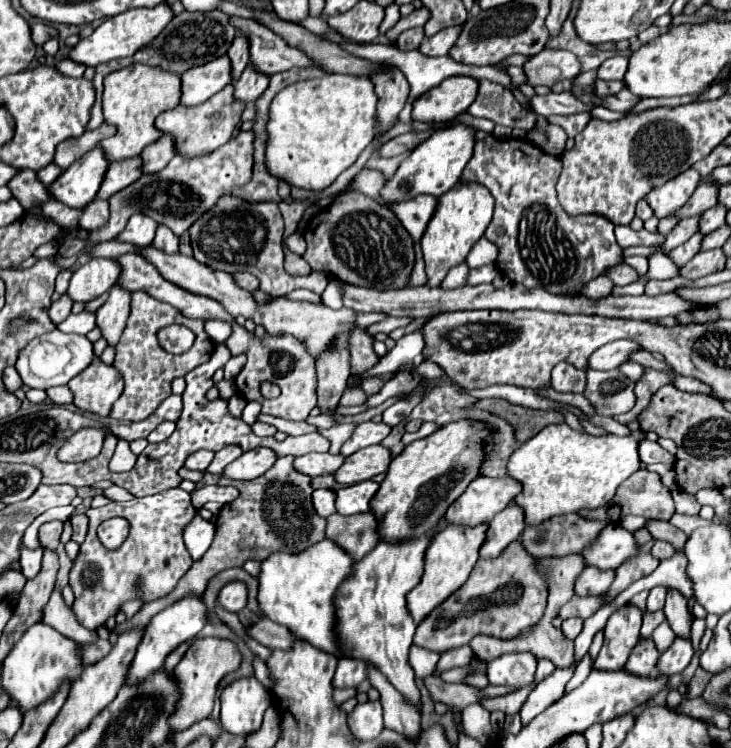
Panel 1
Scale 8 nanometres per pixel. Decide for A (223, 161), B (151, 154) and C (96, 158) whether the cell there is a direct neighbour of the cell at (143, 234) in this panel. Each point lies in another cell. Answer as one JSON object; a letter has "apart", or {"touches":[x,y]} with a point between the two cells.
{"A":{"touches":[132,215]},"B":"apart","C":"apart"}

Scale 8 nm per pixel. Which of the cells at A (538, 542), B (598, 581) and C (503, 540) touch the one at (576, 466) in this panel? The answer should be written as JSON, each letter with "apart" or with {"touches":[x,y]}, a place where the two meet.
{"A":{"touches":[551,517]},"B":"apart","C":{"touches":[523,510]}}

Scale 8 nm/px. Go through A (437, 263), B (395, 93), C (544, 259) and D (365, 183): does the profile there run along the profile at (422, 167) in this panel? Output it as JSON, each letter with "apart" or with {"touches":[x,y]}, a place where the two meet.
{"A":{"touches":[448,190]},"B":"apart","C":{"touches":[467,162]},"D":{"touches":[382,187]}}

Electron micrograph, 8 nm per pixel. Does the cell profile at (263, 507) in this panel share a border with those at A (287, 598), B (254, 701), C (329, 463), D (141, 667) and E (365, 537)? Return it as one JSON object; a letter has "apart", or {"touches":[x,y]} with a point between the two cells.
{"A":{"touches":[294,552]},"B":"apart","C":{"touches":[299,471]},"D":{"touches":[172,604]},"E":{"touches":[325,527]}}

